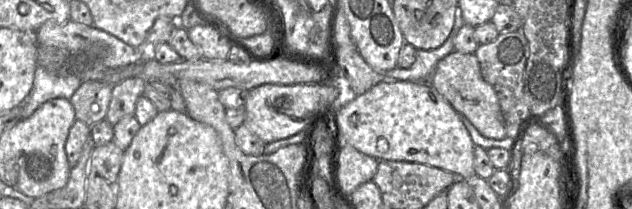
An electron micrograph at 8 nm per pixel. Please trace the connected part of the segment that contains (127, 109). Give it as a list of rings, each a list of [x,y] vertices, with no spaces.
[[[140,77],[124,79],[112,87],[112,96],[106,120],[114,126],[122,118],[135,115],[136,102],[143,96],[147,82]]]

